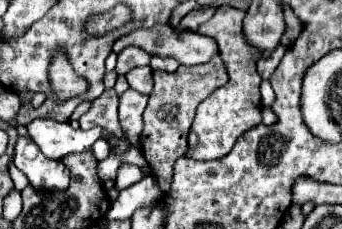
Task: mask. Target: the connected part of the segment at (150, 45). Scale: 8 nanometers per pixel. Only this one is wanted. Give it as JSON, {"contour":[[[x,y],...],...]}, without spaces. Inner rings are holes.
{"contour":[[[155,26],[153,30],[133,30],[121,36],[113,44],[113,52],[119,54],[125,46],[139,46],[149,54],[173,56],[179,64],[205,64],[219,54],[219,46],[213,38],[201,36],[199,32],[177,32],[175,28]]]}

